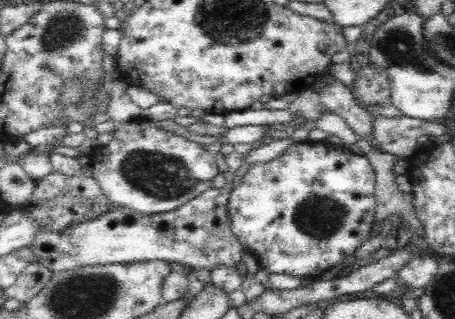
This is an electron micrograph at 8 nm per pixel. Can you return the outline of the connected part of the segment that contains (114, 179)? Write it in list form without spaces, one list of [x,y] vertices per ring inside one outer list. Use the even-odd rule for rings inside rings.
[[[141,119],[117,125],[110,143],[99,146],[88,156],[93,170],[93,179],[98,183],[104,195],[114,204],[146,214],[163,214],[174,211],[188,203],[200,193],[213,186],[212,179],[219,174],[216,157],[208,152],[204,145],[190,141],[180,135],[154,126],[152,122]]]

